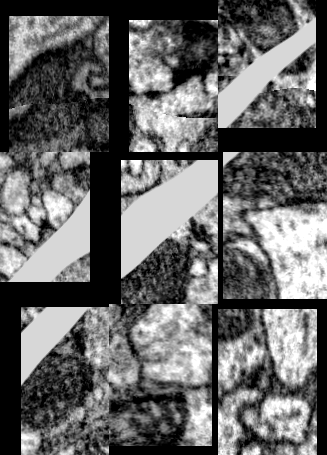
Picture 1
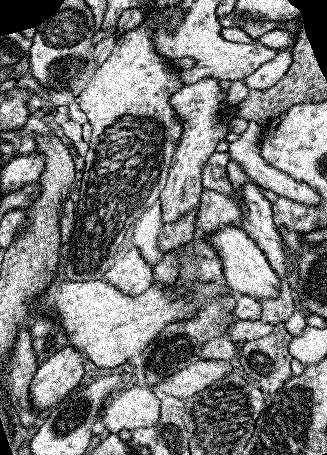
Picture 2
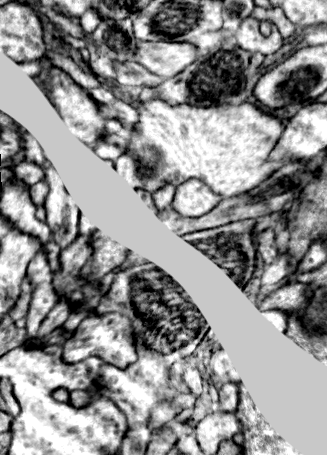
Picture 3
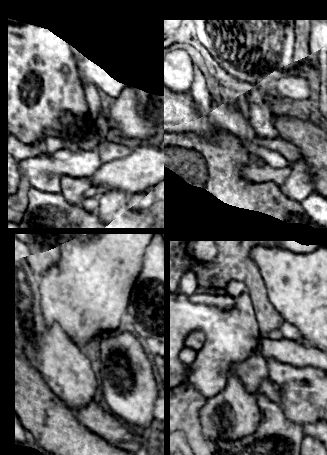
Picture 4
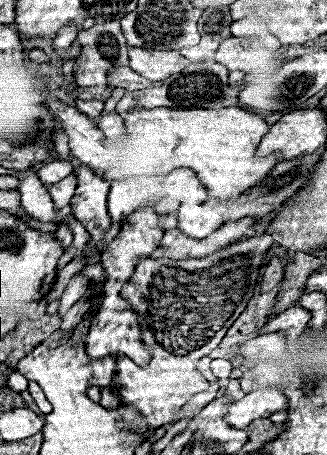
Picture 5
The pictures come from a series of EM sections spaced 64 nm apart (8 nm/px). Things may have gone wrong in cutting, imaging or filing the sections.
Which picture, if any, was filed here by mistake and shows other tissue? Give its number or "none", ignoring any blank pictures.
1

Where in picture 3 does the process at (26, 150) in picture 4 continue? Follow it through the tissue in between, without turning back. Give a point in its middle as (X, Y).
(53, 251)

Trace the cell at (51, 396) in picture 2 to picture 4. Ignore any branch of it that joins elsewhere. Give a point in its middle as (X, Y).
(62, 364)

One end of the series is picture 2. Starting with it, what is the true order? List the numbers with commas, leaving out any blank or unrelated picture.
2, 5, 3, 4

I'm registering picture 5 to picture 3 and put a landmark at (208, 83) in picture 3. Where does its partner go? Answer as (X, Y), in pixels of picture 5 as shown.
(188, 86)

